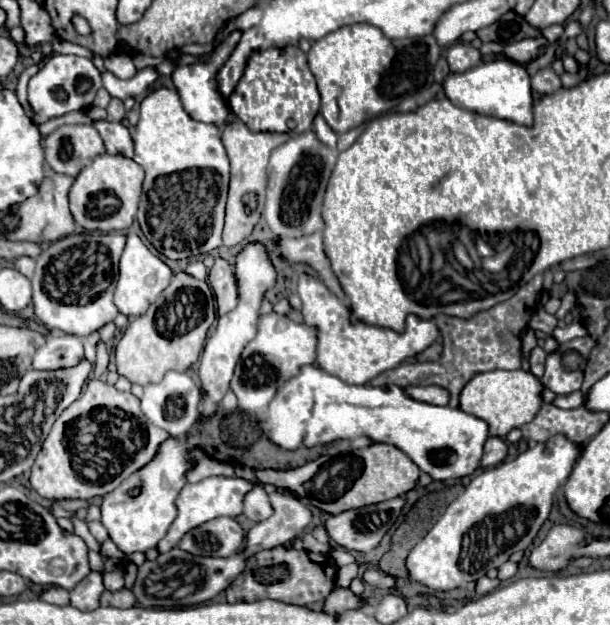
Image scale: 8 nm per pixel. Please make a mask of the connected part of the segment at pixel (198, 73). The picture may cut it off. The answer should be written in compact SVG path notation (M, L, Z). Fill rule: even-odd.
M233 30L223 42L219 42L215 46L215 50L207 56L207 60L199 60L191 66L177 66L171 74L173 78L173 84L177 88L177 94L183 102L183 108L187 110L187 114L199 122L209 122L209 124L215 124L215 126L223 126L227 114L231 112L229 110L229 102L221 96L219 88L217 88L217 72L223 68L223 64L227 62L227 58L231 56L231 52L235 50L235 46L239 44L241 40L241 30Z

